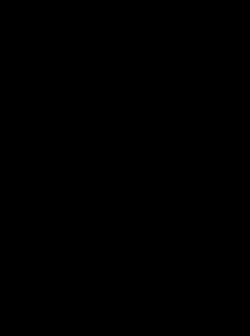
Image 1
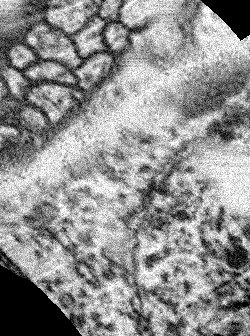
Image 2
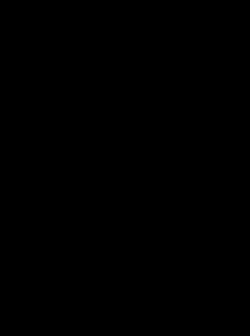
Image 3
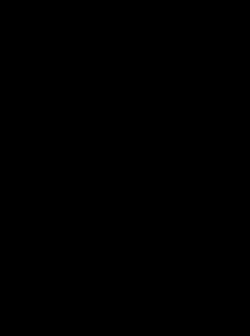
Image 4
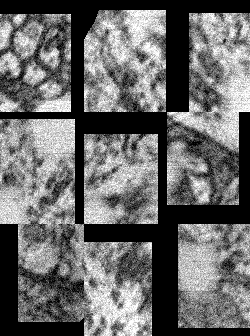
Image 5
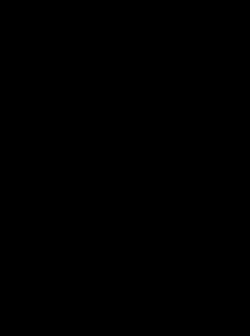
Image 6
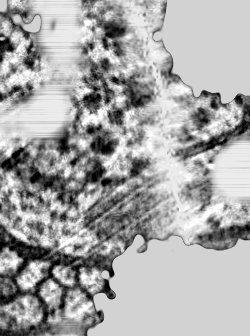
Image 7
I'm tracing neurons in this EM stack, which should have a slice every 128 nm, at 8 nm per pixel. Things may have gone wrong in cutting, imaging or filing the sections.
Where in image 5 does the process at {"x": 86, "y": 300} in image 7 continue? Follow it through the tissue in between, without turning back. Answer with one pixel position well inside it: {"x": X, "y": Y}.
{"x": 7, "y": 66}

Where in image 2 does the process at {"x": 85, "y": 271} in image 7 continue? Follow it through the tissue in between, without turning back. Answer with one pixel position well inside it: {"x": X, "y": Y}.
{"x": 54, "y": 71}

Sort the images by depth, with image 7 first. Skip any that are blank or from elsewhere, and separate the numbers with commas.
7, 5, 2

